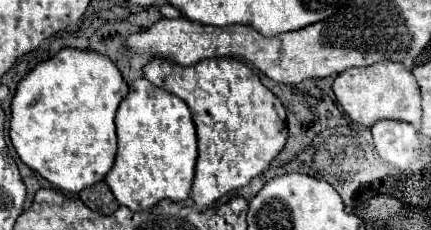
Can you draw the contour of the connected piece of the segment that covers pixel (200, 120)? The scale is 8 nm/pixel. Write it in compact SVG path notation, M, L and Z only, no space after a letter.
M154 58L144 66L144 78L176 94L188 104L190 112L194 112L198 158L192 198L200 210L262 174L286 142L286 112L282 102L236 58L206 58L194 66L180 66L168 58Z

